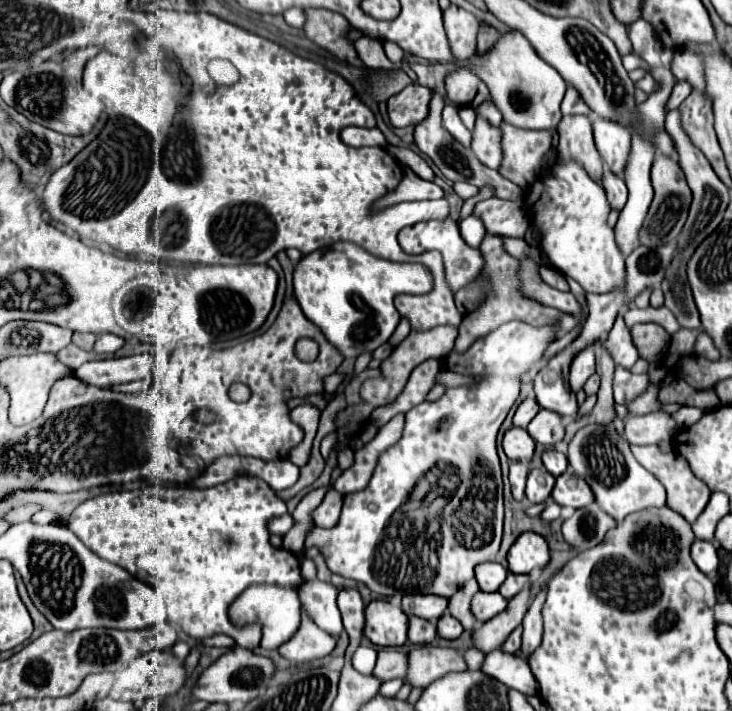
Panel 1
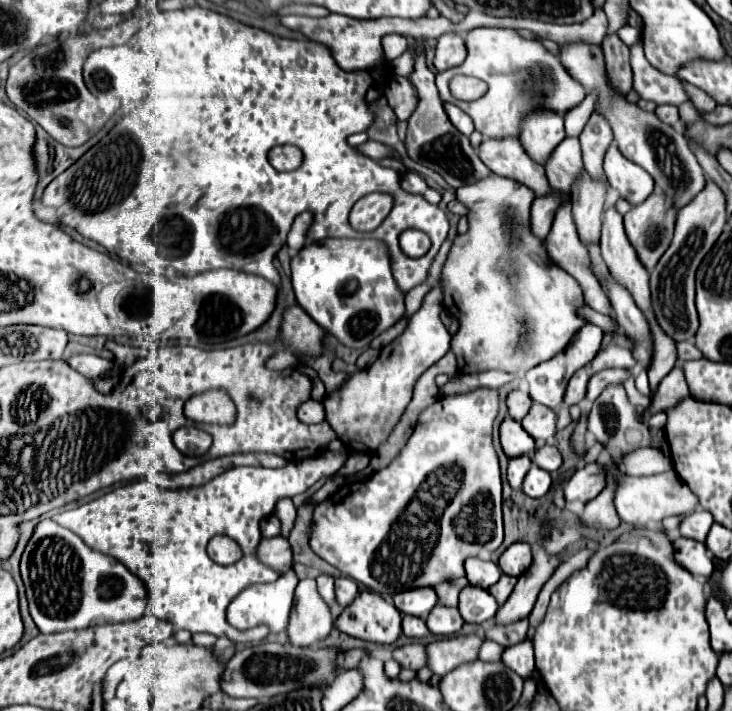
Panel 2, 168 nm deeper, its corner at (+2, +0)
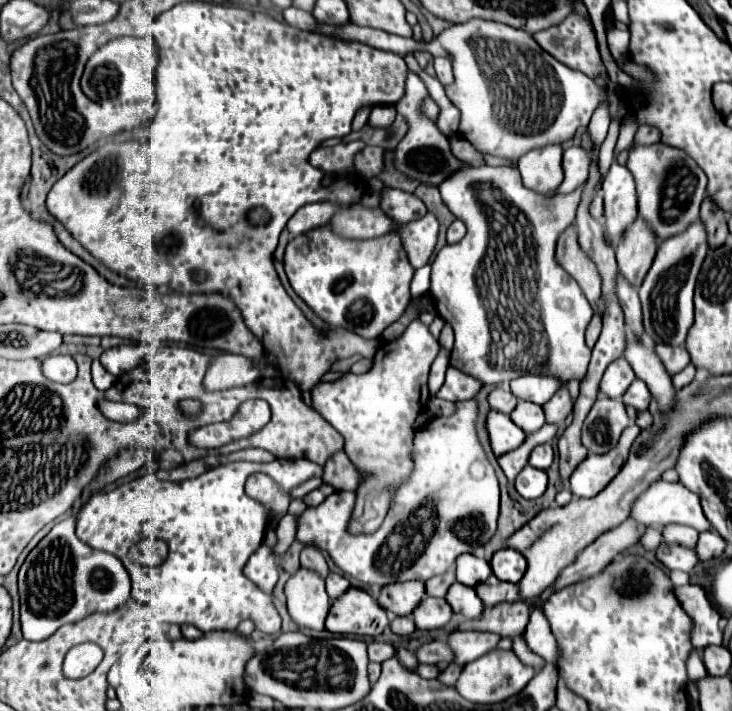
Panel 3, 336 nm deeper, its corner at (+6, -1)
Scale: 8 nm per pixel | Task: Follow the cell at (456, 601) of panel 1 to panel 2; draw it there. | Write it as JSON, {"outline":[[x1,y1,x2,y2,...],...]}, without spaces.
{"outline":[[452,579,448,583,440,583,436,585,436,593,438,593,438,599,440,599,440,605,446,605,446,607,458,607,458,595,460,591,468,585,468,579]]}

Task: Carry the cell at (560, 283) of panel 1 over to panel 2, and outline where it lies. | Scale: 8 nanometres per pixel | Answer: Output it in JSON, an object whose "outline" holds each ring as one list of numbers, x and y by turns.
{"outline":[[586,323,586,325,572,337,570,345,568,345,564,351,560,351,560,353,554,355,552,359,548,359,548,361,544,361,544,363,532,367,532,369,526,373,526,379,528,379,528,383,530,383,530,397,532,397,536,403,540,403,540,405,546,405,546,407,550,407,550,409,558,409,558,407,562,405,562,401,564,401,564,393,566,393,566,385,568,385,570,377,574,375,576,369,580,369,580,367,584,367,586,363,592,361,592,357,594,357,594,355,598,353,598,349,600,349,602,337,604,337,604,333,600,331,600,327,596,327,596,325,592,325,592,323]]}

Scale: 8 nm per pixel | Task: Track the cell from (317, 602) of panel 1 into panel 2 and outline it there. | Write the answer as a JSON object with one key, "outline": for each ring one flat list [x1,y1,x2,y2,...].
{"outline":[[320,575,320,577,316,577,316,583,318,583,318,593,320,593,320,597,326,601,326,605,328,605,330,611,332,611,332,619,336,619,342,609,340,609,340,605,336,603,334,577,330,577,330,575]]}

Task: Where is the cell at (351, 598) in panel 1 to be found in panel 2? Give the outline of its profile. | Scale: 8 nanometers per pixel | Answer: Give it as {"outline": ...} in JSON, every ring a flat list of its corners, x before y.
{"outline":[[338,577,336,579,336,601,342,605,342,609,346,609,356,597,358,597,356,581,348,577]]}

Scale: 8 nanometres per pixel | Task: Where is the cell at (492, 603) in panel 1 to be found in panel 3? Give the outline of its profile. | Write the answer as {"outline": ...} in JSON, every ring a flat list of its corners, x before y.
{"outline":[[454,582,454,584,452,584,452,588,450,588,448,594,446,594,446,600,448,600,448,604,452,606,452,610,454,610,456,614,462,614,462,616,468,618,468,620,478,618,478,616,482,614,482,610,484,610,482,600,476,596,474,588,464,586,464,584,460,584,460,582]]}

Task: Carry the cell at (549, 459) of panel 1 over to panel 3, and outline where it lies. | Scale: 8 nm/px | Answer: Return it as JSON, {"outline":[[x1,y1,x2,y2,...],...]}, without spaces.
{"outline":[[540,444,532,450,530,454,530,464,534,468,540,468,540,470,546,470,550,464,552,464,552,446,550,444]]}

